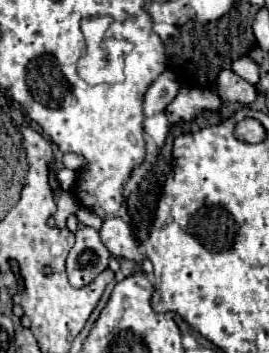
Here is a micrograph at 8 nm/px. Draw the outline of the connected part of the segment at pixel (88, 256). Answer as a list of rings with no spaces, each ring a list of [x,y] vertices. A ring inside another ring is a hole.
[[[83,227],[77,231],[77,243],[67,257],[69,283],[73,287],[83,287],[95,279],[109,263],[109,251],[101,243],[99,231],[93,227]]]

